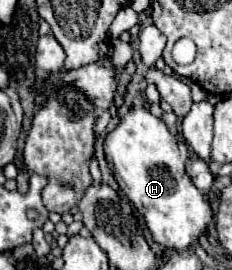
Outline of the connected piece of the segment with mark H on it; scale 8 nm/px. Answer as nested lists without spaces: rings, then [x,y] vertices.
[[[142,106],[130,108],[120,118],[118,126],[106,136],[104,154],[110,172],[134,208],[142,214],[156,244],[186,250],[186,246],[206,232],[206,226],[212,222],[212,208],[206,202],[206,194],[186,176],[184,168],[188,162],[188,148],[160,118],[152,116]]]

